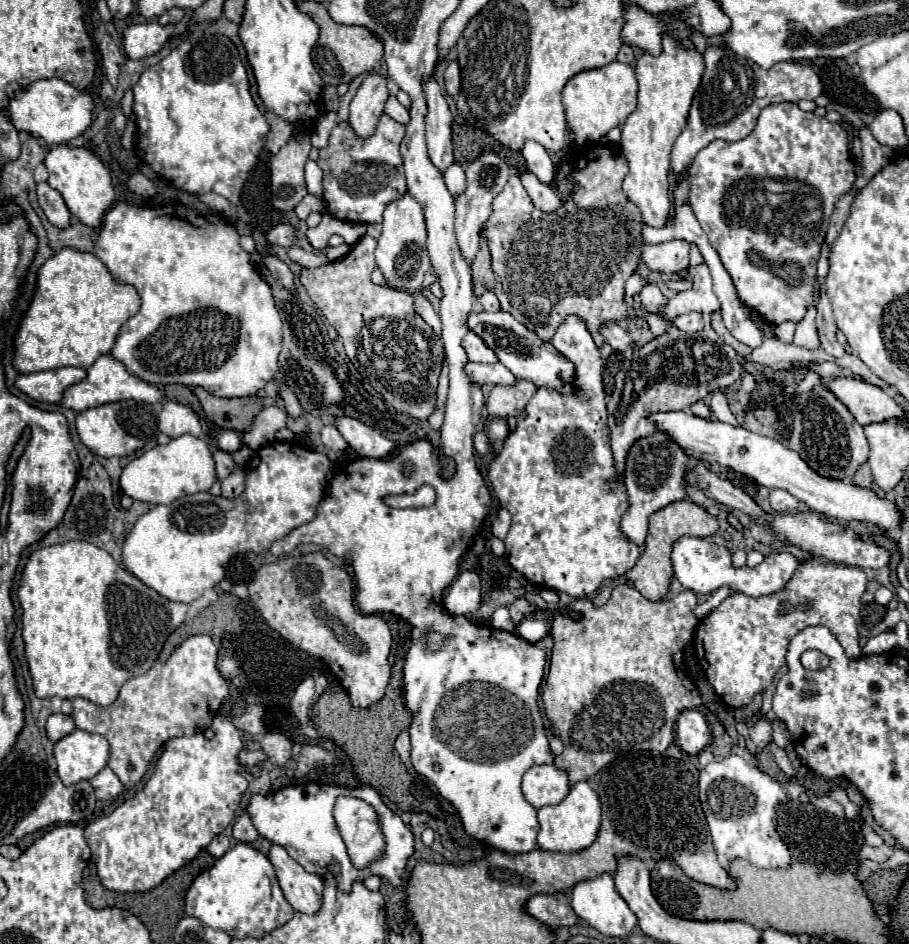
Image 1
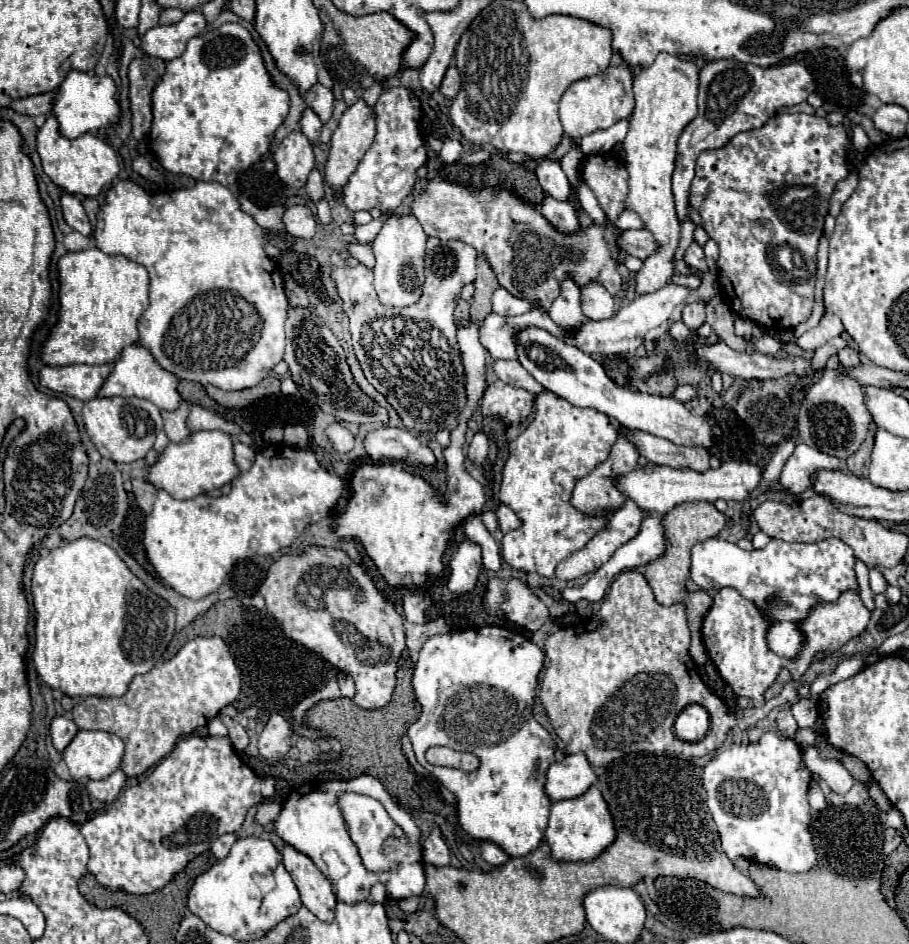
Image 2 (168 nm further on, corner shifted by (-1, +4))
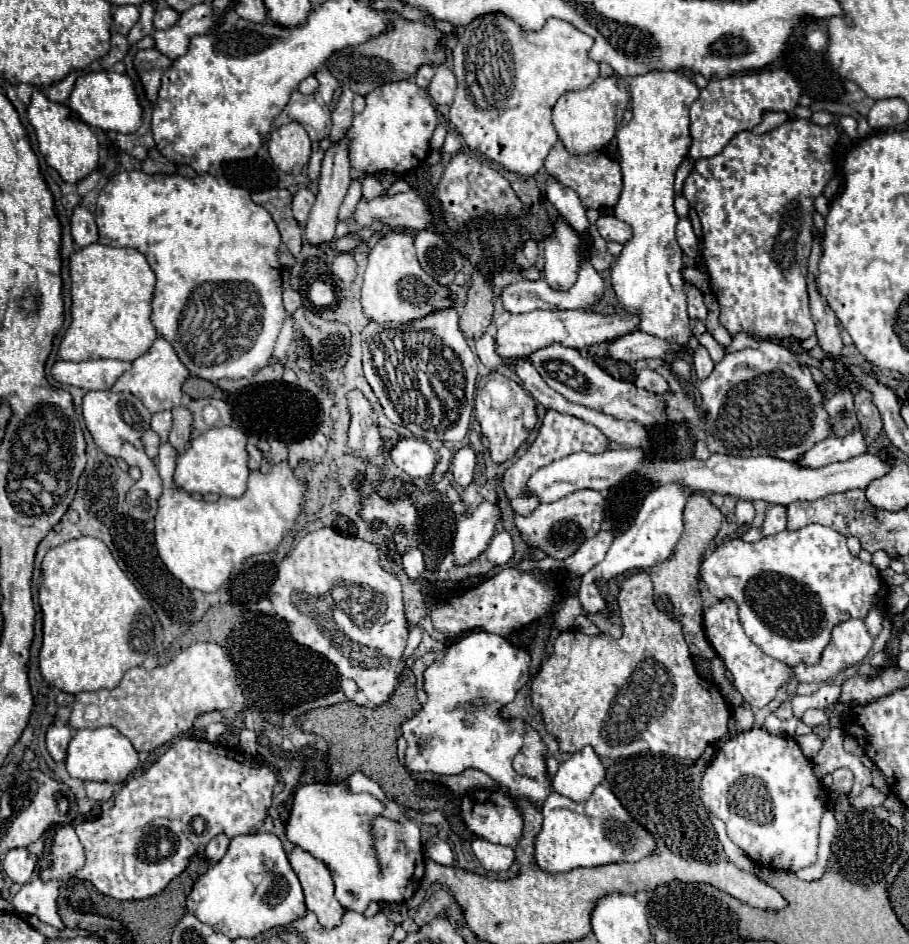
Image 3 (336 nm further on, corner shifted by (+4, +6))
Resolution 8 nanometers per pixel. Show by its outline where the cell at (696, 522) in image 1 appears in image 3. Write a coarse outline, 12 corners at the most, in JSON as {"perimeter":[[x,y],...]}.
{"perimeter":[[704,494],[684,506],[672,556],[648,570],[654,602],[682,622],[692,656],[716,652],[702,630],[698,564],[722,524]]}

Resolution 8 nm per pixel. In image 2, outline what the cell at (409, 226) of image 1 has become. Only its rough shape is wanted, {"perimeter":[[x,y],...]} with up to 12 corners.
{"perimeter":[[389,216],[373,240],[375,290],[387,308],[423,292],[425,232]]}

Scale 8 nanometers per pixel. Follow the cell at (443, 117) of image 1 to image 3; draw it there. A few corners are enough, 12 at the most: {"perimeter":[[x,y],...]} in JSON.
{"perimeter":[[422,66],[416,72],[416,84],[428,86],[434,66]]}

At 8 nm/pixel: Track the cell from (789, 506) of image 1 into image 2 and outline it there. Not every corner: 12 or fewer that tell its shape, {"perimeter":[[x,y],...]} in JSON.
{"perimeter":[[797,438],[781,484],[801,492],[819,470],[839,470],[841,458]]}

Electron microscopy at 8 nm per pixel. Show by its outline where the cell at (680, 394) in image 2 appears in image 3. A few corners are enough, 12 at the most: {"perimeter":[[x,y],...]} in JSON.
{"perimeter":[[640,370],[636,386],[666,394],[668,382],[656,370]]}

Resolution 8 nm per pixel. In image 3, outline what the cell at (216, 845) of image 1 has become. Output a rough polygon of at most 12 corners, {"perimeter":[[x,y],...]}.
{"perimeter":[[218,834],[206,846],[206,856],[218,862],[230,844],[226,834]]}

